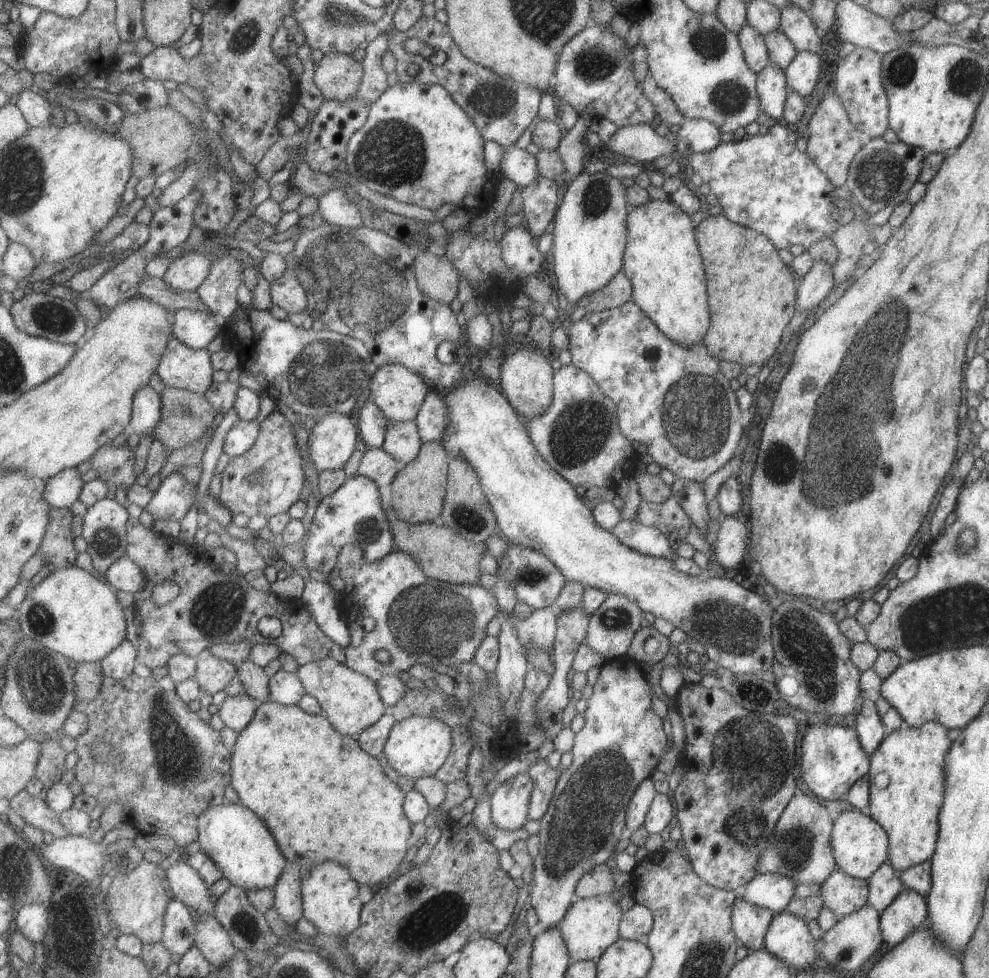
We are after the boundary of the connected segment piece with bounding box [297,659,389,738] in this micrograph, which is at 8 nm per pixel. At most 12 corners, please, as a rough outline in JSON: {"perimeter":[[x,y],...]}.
{"perimeter":[[335,659],[300,665],[306,691],[344,735],[389,712],[370,676]]}

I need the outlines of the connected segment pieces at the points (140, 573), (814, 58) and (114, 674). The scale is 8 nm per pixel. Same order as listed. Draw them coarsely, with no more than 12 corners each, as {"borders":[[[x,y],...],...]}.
{"borders":[[[129,556],[105,578],[115,590],[133,594],[148,585],[146,572]],[[799,51],[784,70],[805,99],[822,80],[819,55]],[[127,639],[100,663],[105,677],[135,672],[138,648]]]}

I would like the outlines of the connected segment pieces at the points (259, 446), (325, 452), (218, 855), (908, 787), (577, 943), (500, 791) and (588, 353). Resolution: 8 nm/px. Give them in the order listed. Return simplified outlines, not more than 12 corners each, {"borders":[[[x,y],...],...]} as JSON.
{"borders":[[[286,414],[230,457],[220,501],[235,514],[287,513],[309,481]],[[331,412],[309,431],[320,471],[342,469],[360,438],[351,416]],[[241,802],[199,819],[201,850],[231,884],[274,889],[289,865]],[[942,724],[870,754],[869,816],[897,873],[929,860],[944,797]],[[617,894],[576,898],[557,924],[571,962],[618,939]],[[518,773],[490,796],[493,824],[523,828],[531,777]],[[631,300],[570,323],[628,441],[701,483],[740,410],[705,345]]]}

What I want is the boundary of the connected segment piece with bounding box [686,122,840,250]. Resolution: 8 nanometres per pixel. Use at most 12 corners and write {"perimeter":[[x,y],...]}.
{"perimeter":[[777,122],[690,153],[727,220],[777,250],[840,226],[835,187]]}

